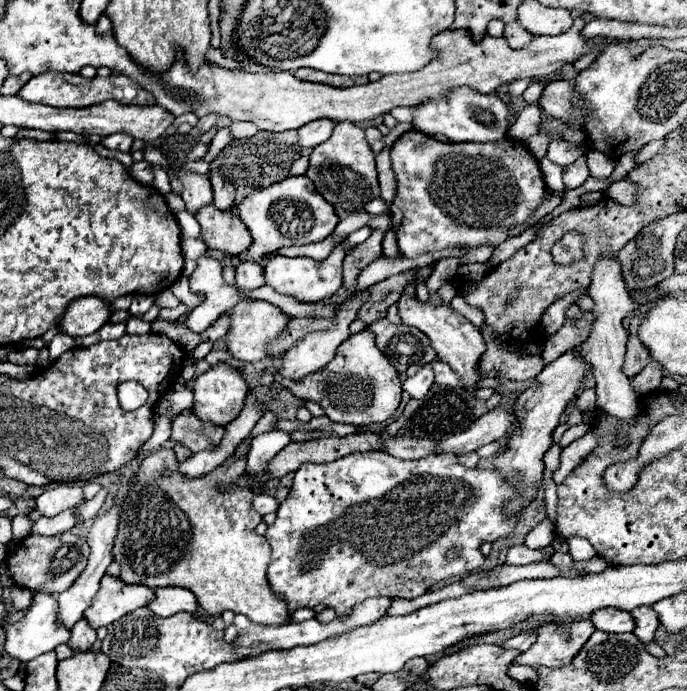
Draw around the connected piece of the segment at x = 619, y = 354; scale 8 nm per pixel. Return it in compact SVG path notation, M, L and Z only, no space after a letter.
M600 258L594 266L592 284L590 284L590 296L594 300L594 326L588 340L584 342L584 360L592 364L594 378L596 378L596 408L608 416L614 416L618 420L634 420L640 412L640 394L632 388L630 378L622 372L624 364L624 352L626 352L626 328L622 326L622 318L636 310L634 300L630 298L624 280L620 276L620 264L616 264L616 258Z

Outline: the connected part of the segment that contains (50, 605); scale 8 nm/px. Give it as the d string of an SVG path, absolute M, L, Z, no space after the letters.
M36 594L28 614L20 622L6 626L4 648L10 658L16 658L20 662L30 662L32 658L54 650L58 644L66 644L68 636L70 632L64 630L64 626L58 626L58 620L56 620L56 598L50 594Z

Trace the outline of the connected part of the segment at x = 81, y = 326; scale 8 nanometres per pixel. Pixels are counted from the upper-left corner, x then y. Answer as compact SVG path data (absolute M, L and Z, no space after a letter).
M84 296L74 300L60 322L62 332L78 338L78 336L88 336L100 330L112 314L110 302L98 298L98 296Z

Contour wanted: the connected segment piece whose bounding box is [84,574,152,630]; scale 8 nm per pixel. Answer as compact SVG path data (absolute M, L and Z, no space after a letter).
M104 576L100 582L100 590L96 592L90 608L84 612L88 624L96 630L100 626L108 626L124 614L142 608L152 598L152 590L138 584L124 584L118 578Z

